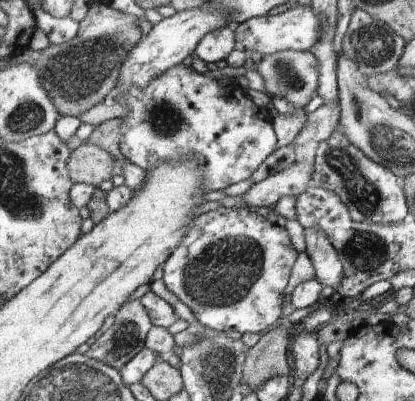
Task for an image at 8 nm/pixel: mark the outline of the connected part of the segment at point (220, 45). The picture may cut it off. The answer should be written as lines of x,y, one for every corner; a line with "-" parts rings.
225,26
203,38
196,53
201,60
214,63
215,61
221,61
221,59
227,60
229,55
237,48
235,27

